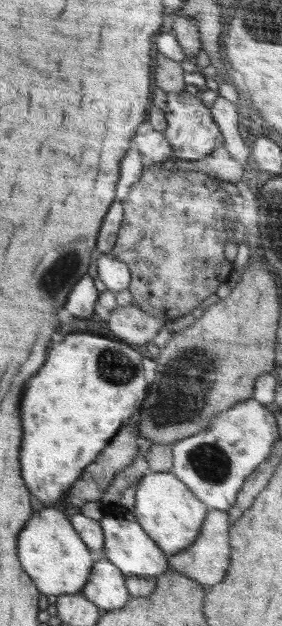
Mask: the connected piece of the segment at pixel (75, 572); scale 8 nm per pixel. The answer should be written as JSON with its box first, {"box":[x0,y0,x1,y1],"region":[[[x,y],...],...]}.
{"box":[17,508,95,595],"region":[[[45,508],[29,520],[25,532],[17,540],[19,562],[25,564],[25,572],[37,580],[37,588],[48,595],[72,595],[81,593],[88,584],[88,578],[95,566],[91,558],[91,549],[81,540],[79,533],[72,527],[71,519],[63,513],[62,508]]]}

